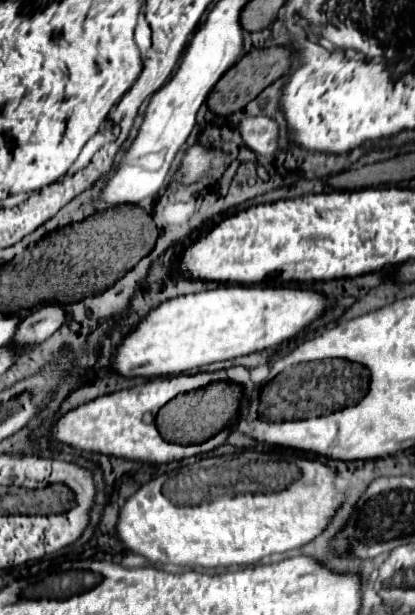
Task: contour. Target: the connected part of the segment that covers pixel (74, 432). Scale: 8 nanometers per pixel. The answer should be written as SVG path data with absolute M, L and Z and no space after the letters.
M174 376L170 380L154 378L134 388L100 396L60 416L50 428L50 438L54 442L68 444L84 452L122 456L128 460L142 460L142 462L172 462L172 460L196 456L202 452L202 444L182 446L182 444L166 442L158 434L156 424L154 424L154 406L164 406L166 402L170 402L180 390L186 390L190 380L192 380L190 376Z

